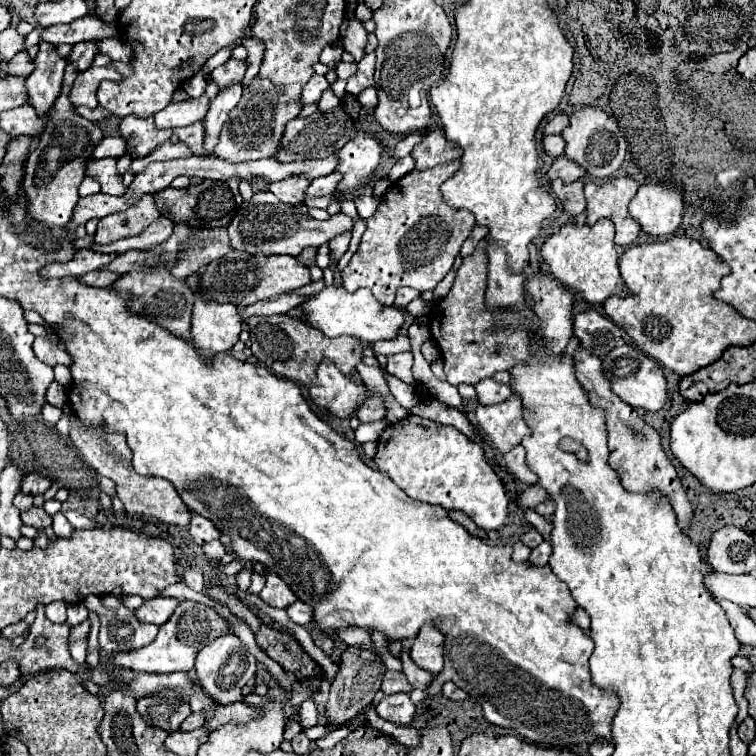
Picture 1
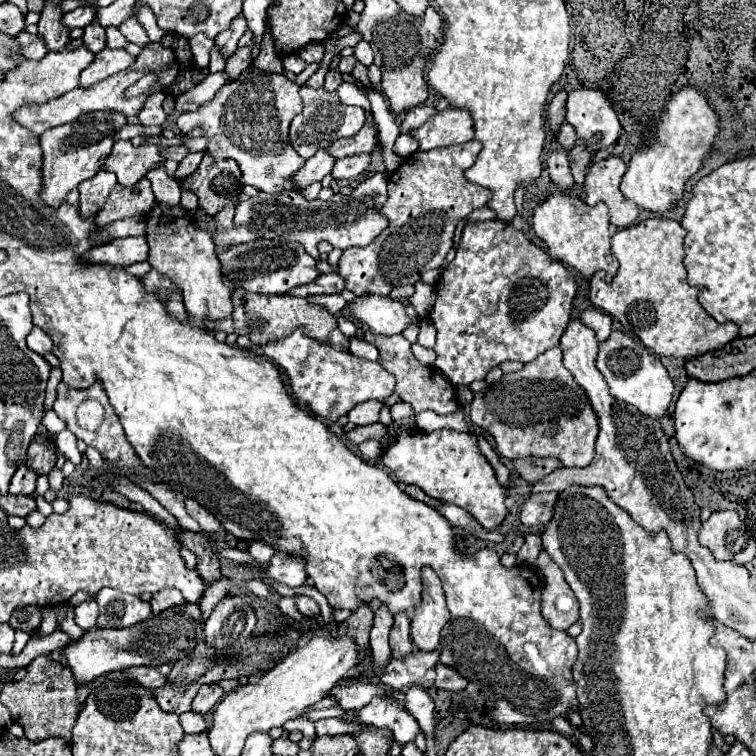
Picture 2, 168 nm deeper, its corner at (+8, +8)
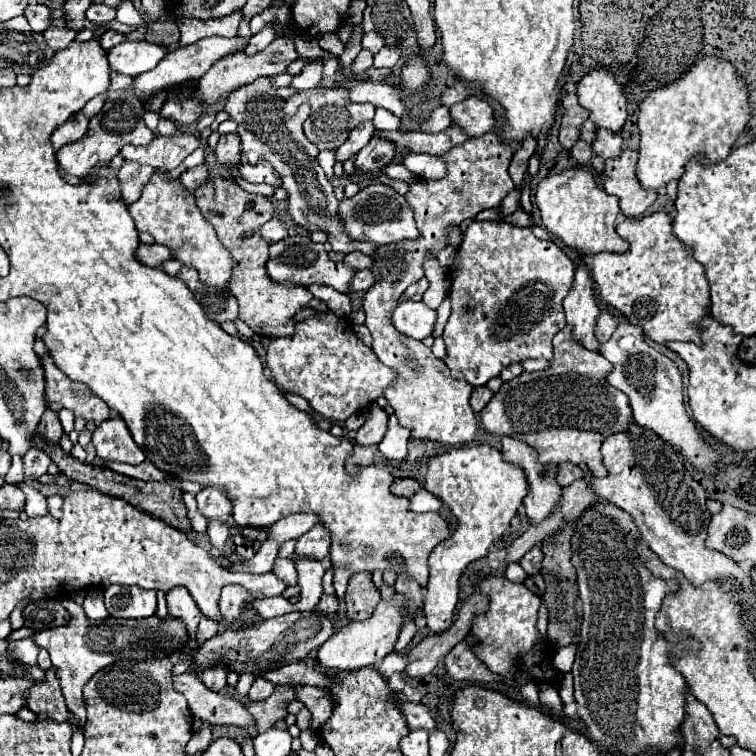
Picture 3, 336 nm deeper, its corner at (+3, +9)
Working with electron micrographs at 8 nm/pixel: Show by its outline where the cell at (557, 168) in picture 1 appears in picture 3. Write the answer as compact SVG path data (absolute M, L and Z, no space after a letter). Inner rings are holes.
M596 130L596 138L594 142L590 144L592 146L592 158L590 158L590 166L596 174L602 174L604 170L604 162L610 160L610 158L616 158L622 150L622 136L620 132L618 134L612 134L608 130Z

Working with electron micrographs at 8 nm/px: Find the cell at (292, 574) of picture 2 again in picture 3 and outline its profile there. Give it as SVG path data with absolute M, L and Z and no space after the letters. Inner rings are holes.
M316 524L312 530L308 530L306 534L302 534L296 540L294 558L314 558L314 560L322 560L322 558L328 556L328 550L330 550L328 530L322 524Z

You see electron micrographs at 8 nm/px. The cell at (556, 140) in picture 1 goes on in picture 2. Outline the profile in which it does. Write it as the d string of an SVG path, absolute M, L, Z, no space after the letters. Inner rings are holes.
M563 123L563 127L559 129L559 135L557 135L557 141L563 145L563 149L573 149L575 147L575 141L577 141L577 133L575 129L569 125L569 123Z

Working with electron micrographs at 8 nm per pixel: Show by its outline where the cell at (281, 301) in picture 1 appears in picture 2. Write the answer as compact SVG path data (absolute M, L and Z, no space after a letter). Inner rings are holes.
M325 273L315 283L307 287L295 287L289 295L295 297L309 297L309 295L325 295L325 293L341 293L345 289L345 279L339 273Z

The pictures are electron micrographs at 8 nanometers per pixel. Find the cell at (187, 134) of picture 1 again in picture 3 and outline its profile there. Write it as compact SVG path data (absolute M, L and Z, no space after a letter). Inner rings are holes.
M264 76L264 78L256 78L256 82L252 84L246 84L246 86L240 86L236 88L234 92L228 94L226 102L224 102L224 110L228 112L228 118L234 120L238 124L238 134L240 134L240 146L242 146L242 160L244 162L252 162L252 166L260 160L260 158L266 158L272 168L276 170L276 174L280 174L280 180L282 180L282 188L288 192L288 214L292 216L292 220L304 228L308 228L310 232L314 230L322 230L328 234L328 240L332 244L332 250L334 252L342 252L342 254L348 254L348 252L354 252L354 250L362 250L364 254L370 254L376 250L376 244L358 244L354 242L352 238L348 238L340 226L340 220L336 218L336 210L338 210L338 200L332 196L332 184L328 182L328 178L324 176L324 170L320 168L318 164L318 148L304 136L302 132L302 124L304 120L308 118L310 114L310 106L308 104L302 104L298 108L296 114L286 114L284 112L284 98L276 96L278 88L272 84L272 78L274 76Z

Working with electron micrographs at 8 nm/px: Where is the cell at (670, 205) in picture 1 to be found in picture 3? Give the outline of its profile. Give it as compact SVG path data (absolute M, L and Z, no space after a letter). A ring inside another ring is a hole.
M718 58L698 60L680 80L650 92L640 104L640 148L636 166L640 186L646 186L646 190L664 188L670 180L684 174L688 160L702 164L724 160L748 120L750 106L746 86L736 76L734 66Z

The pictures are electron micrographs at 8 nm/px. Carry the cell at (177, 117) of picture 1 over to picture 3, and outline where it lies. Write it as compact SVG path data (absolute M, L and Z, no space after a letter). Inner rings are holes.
M276 38L276 42L272 42L266 50L254 54L254 56L246 56L242 52L236 52L234 56L228 56L228 58L222 58L220 62L216 62L212 66L212 70L208 70L208 74L204 74L204 78L198 80L198 92L196 92L196 98L202 102L204 108L210 108L214 106L220 98L224 98L228 92L244 86L244 84L252 84L258 76L272 76L272 74L282 74L286 72L286 66L290 62L294 62L298 58L298 52L294 48L294 42L292 38Z

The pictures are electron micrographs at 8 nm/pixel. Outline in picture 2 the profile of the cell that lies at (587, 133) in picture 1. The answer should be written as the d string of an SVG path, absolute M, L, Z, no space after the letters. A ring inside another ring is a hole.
M571 91L567 99L565 121L575 127L577 137L585 141L585 147L591 153L607 149L617 141L619 135L619 117L603 91Z

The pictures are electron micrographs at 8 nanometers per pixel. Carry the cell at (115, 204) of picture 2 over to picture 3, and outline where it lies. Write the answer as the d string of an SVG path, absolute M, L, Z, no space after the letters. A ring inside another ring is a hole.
M124 162L124 166L118 172L118 182L122 188L122 200L126 206L134 204L140 198L144 186L150 182L152 174L154 174L152 166L144 166L144 164L136 164L136 162Z

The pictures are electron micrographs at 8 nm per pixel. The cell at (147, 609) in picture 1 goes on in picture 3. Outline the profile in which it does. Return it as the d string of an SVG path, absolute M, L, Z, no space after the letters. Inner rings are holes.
M176 586L176 588L168 590L168 592L166 592L166 602L168 602L168 616L180 618L180 620L184 620L186 626L188 626L190 644L188 644L188 648L182 652L182 656L186 656L188 652L192 652L192 650L198 648L194 636L196 636L196 626L198 626L202 614L200 614L196 602L192 600L192 596L188 594L188 590L184 590L182 586Z

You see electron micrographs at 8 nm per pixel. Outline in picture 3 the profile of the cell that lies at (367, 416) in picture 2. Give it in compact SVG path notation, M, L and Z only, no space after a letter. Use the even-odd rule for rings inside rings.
M372 404L372 406L368 406L368 410L364 410L364 418L366 418L366 422L358 428L356 442L364 444L364 446L378 444L384 438L388 414L378 404Z

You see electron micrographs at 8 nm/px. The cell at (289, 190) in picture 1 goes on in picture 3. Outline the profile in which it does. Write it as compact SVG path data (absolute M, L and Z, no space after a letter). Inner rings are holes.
M366 122L362 126L358 126L356 130L352 130L352 134L348 136L348 140L336 150L336 162L346 162L348 158L354 158L354 154L358 154L372 138L374 132L374 124Z

